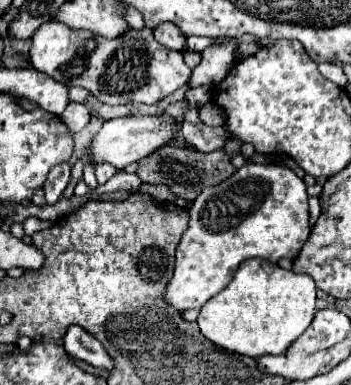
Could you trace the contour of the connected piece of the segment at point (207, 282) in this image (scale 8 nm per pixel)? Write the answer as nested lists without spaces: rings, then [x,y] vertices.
[[[243,164],[225,182],[205,188],[191,204],[189,214],[189,228],[177,246],[173,278],[165,288],[165,300],[179,312],[201,308],[211,296],[221,292],[243,260],[263,258],[277,262],[279,258],[295,258],[311,234],[305,182],[293,170],[275,164]]]

